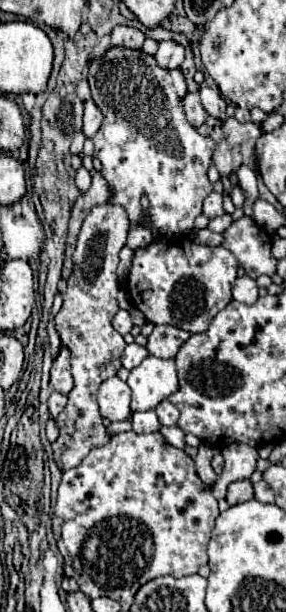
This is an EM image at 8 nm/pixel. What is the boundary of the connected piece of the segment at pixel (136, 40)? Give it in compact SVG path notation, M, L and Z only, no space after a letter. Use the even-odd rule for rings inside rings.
M118 25L112 31L112 41L110 47L124 47L124 49L142 49L144 43L144 33L140 33L134 27L126 27L126 25Z

